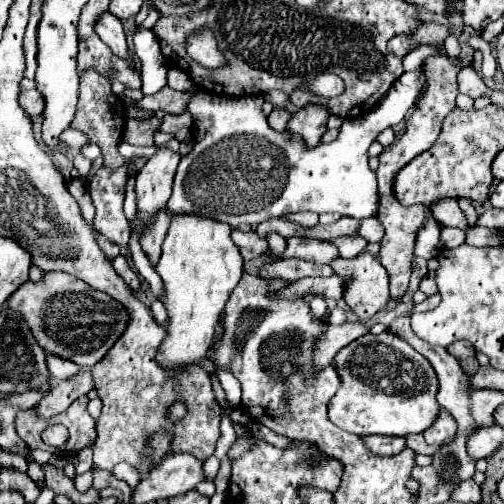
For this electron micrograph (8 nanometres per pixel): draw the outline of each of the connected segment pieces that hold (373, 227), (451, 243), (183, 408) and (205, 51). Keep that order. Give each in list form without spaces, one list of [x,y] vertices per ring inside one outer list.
[[[375,217],[361,221],[357,231],[359,231],[359,233],[365,233],[365,239],[369,239],[369,241],[373,241],[373,243],[383,237],[383,227],[381,227],[381,223],[379,223]]]
[[[443,227],[441,229],[441,247],[459,247],[461,243],[465,243],[467,233],[461,229],[451,229],[451,227]]]
[[[177,399],[177,401],[167,409],[167,417],[169,417],[169,421],[171,421],[171,423],[181,421],[181,419],[185,417],[185,413],[187,413],[187,405],[183,405],[183,401],[181,401],[181,399]]]
[[[201,27],[199,31],[195,31],[193,35],[187,35],[187,53],[193,61],[197,61],[199,65],[207,67],[207,69],[219,69],[225,67],[225,57],[223,53],[217,49],[217,41],[213,37],[211,29]]]

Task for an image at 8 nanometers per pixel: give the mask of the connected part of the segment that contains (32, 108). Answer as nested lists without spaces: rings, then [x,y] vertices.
[[[33,89],[33,91],[21,91],[19,103],[23,105],[23,109],[31,117],[33,115],[41,115],[45,111],[45,101],[41,101],[41,93],[37,93],[37,89]]]

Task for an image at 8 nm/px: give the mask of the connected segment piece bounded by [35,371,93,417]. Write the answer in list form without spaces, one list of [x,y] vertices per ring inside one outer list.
[[[81,371],[77,377],[69,377],[69,381],[59,381],[43,399],[37,403],[39,417],[53,417],[65,411],[79,395],[85,395],[93,389],[93,375],[91,371]]]

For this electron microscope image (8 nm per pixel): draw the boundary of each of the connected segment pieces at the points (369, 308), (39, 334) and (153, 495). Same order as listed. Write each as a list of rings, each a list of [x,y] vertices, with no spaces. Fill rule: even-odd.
[[[361,253],[355,259],[335,259],[331,267],[337,275],[349,277],[343,299],[361,321],[369,321],[385,309],[389,301],[389,277],[375,257]]]
[[[63,271],[45,273],[39,283],[27,281],[9,297],[7,305],[23,315],[33,329],[35,339],[47,353],[69,359],[81,367],[93,367],[101,361],[121,333],[125,333],[129,323],[129,311],[117,299],[91,289],[81,279]]]
[[[171,453],[161,463],[161,469],[153,469],[149,477],[133,489],[133,503],[157,501],[161,497],[189,493],[201,481],[205,481],[201,461],[189,453]]]

